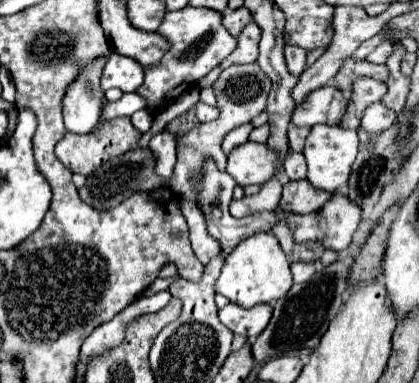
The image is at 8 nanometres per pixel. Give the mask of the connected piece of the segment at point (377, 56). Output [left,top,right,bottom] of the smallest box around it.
[366,40,394,64]

